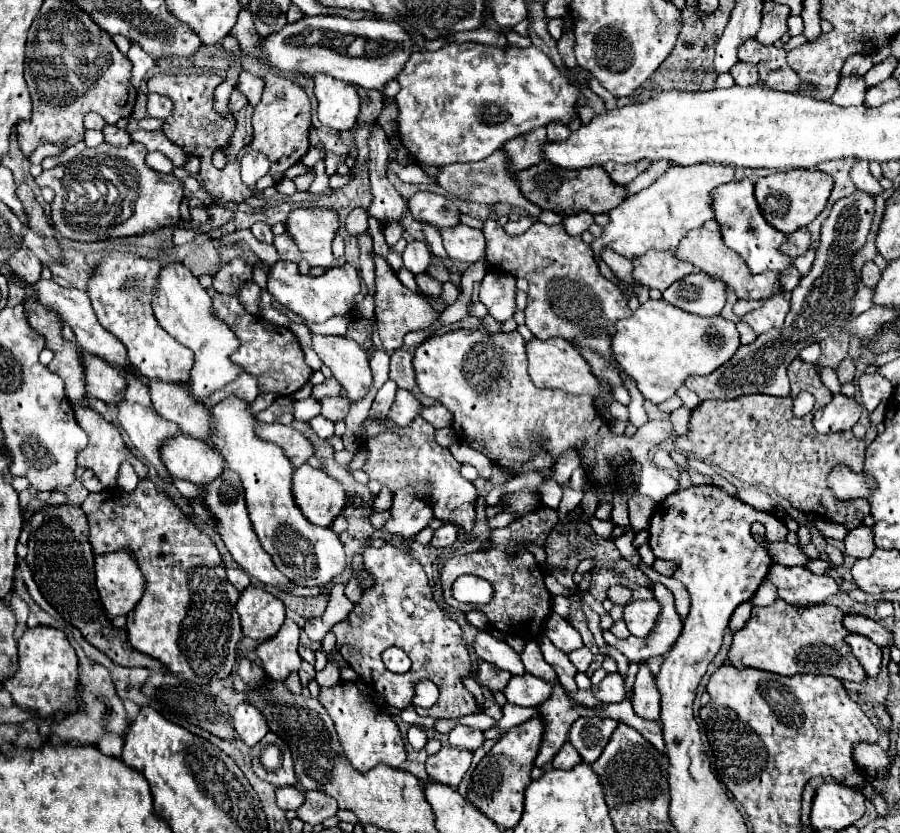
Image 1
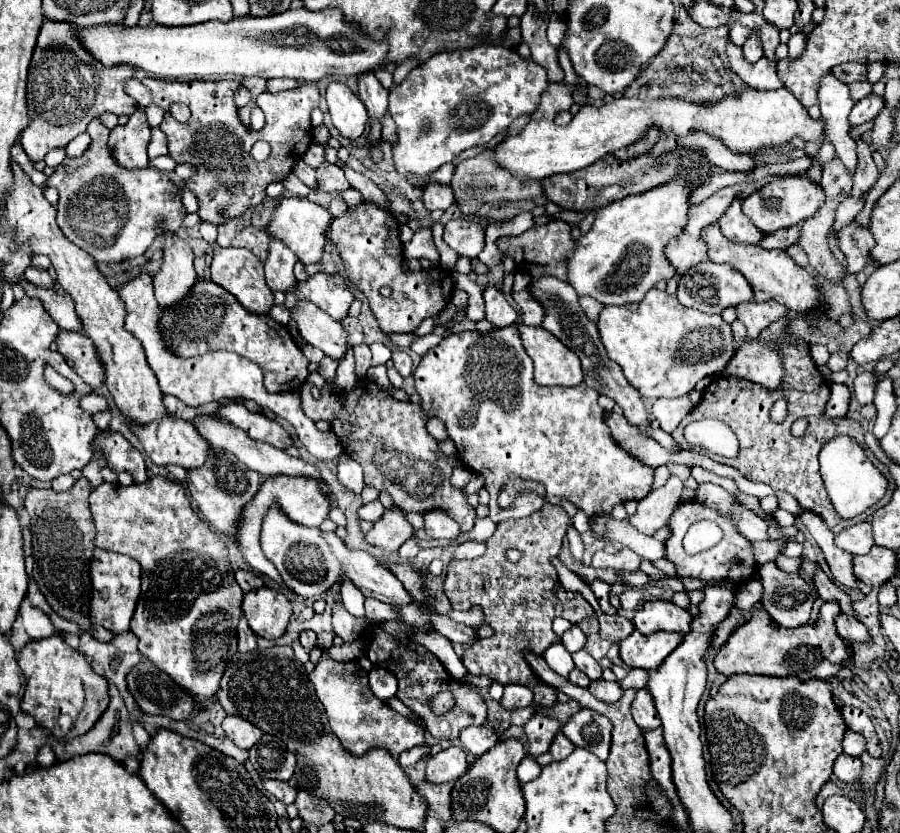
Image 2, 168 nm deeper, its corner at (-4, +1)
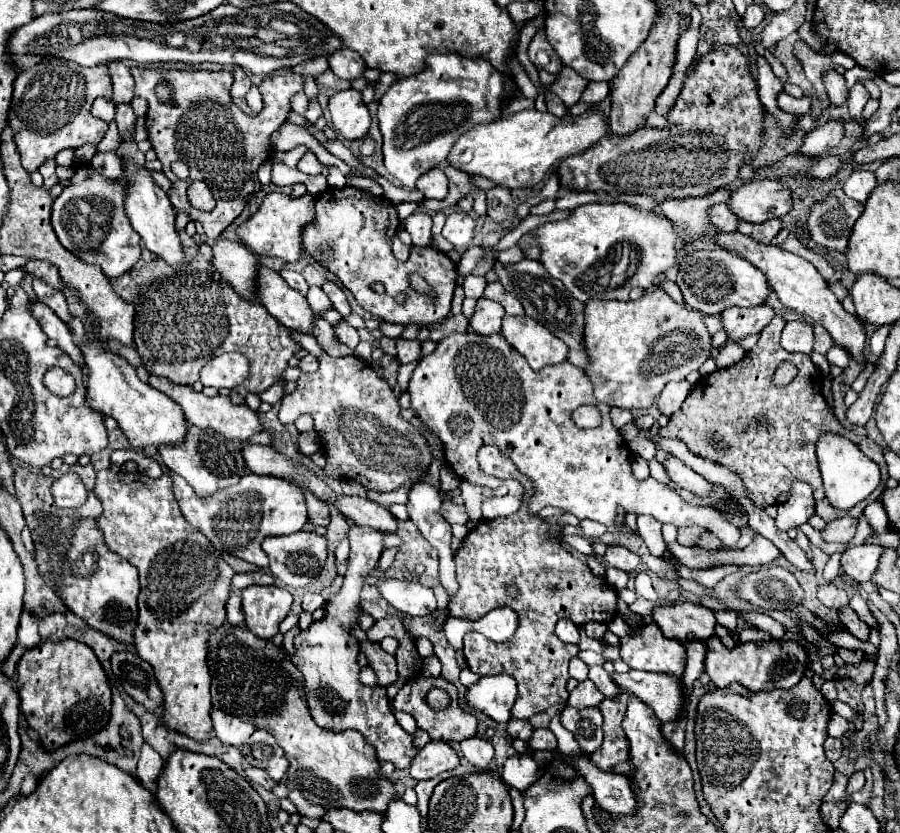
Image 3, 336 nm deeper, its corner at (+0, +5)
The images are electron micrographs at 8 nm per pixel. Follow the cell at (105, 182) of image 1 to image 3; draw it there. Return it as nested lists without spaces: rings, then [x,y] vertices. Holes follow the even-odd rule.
[[[74,162],[70,186],[52,206],[52,226],[60,244],[84,262],[98,264],[108,278],[122,276],[140,258],[140,238],[126,218],[124,196],[126,182],[102,178],[102,174],[90,170],[90,162]]]

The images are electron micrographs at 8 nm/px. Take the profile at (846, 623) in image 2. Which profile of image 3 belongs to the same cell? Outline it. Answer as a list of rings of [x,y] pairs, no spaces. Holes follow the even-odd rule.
[[[826,584],[826,586],[820,586],[818,588],[818,600],[824,606],[828,606],[828,608],[838,610],[838,608],[842,608],[842,606],[848,604],[848,594],[842,588],[836,588],[832,584]]]

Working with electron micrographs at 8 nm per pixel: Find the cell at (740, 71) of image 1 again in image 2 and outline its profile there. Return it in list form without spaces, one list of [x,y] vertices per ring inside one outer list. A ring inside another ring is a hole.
[[[752,32],[750,40],[746,40],[746,44],[742,46],[742,50],[744,50],[744,58],[746,58],[748,62],[756,62],[756,60],[760,60],[760,58],[764,56],[764,52],[762,52],[762,42],[760,42],[760,38],[758,38],[758,32]]]

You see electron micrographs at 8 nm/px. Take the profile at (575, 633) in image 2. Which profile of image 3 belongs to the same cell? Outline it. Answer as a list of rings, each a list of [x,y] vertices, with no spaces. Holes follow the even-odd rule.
[[[560,620],[556,624],[556,636],[562,640],[562,642],[568,642],[568,644],[578,644],[580,642],[580,632],[578,632],[578,626],[570,620]]]

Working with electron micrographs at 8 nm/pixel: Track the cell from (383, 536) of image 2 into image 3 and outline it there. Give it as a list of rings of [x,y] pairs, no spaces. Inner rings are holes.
[[[364,526],[350,528],[350,560],[344,574],[344,584],[340,592],[326,602],[326,616],[312,622],[310,630],[300,632],[294,638],[298,654],[292,656],[292,662],[304,674],[306,700],[320,728],[332,732],[358,730],[364,734],[366,742],[376,748],[378,760],[390,760],[396,764],[396,768],[410,768],[412,758],[418,754],[418,748],[412,744],[414,736],[404,732],[404,728],[396,722],[388,704],[386,690],[370,688],[360,682],[362,668],[358,664],[358,640],[348,634],[348,628],[356,624],[356,618],[360,614],[360,590],[364,576],[368,574],[368,570],[376,568],[384,550],[384,538],[386,534],[378,534],[378,530],[366,530]]]

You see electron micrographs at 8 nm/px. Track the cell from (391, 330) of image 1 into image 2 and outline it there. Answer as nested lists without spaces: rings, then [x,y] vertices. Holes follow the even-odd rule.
[[[362,202],[358,206],[348,208],[346,214],[334,218],[326,228],[326,238],[332,240],[334,246],[338,248],[338,254],[346,266],[350,282],[368,298],[370,310],[376,316],[384,334],[412,332],[424,318],[432,318],[446,308],[450,286],[454,290],[452,272],[446,270],[446,280],[444,280],[434,270],[418,270],[418,272],[404,270],[400,224],[392,212],[372,202]],[[382,286],[388,286],[392,290],[388,298],[384,298],[378,292]]]

